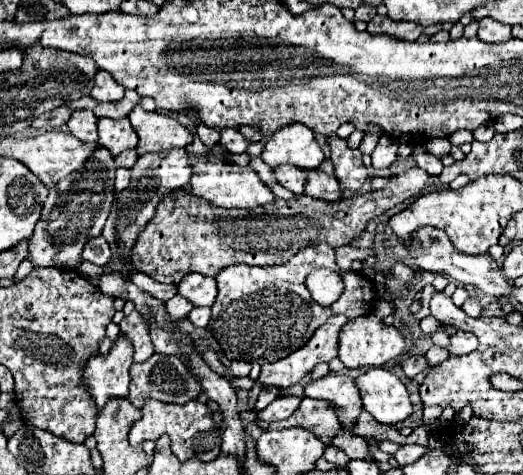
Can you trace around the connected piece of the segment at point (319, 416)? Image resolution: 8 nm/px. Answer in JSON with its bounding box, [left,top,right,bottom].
[256,398,342,444]

